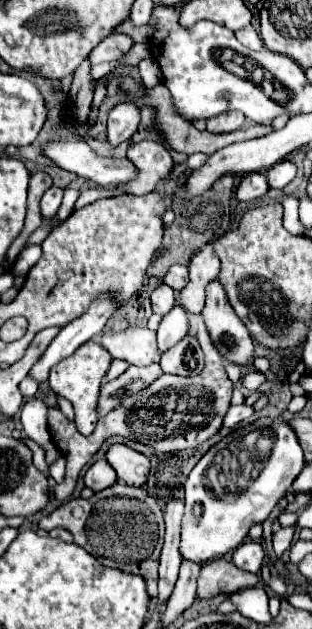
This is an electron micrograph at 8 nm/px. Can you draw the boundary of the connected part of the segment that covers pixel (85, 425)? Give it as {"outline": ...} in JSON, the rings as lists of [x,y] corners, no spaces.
{"outline":[[[87,341],[85,345],[81,345],[71,357],[63,359],[59,365],[55,365],[55,369],[51,369],[51,377],[49,377],[49,385],[51,385],[51,391],[67,401],[71,401],[73,405],[76,428],[79,429],[79,433],[83,435],[91,435],[91,431],[95,429],[95,423],[99,419],[97,415],[97,397],[99,397],[99,387],[101,387],[101,381],[109,369],[109,363],[111,363],[111,355],[107,349],[103,349],[99,345],[99,341]]]}

